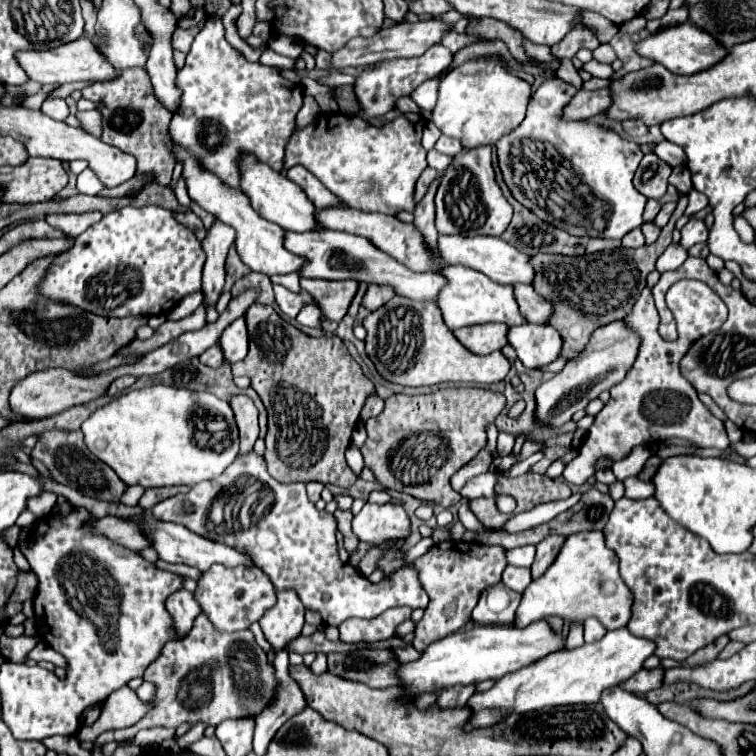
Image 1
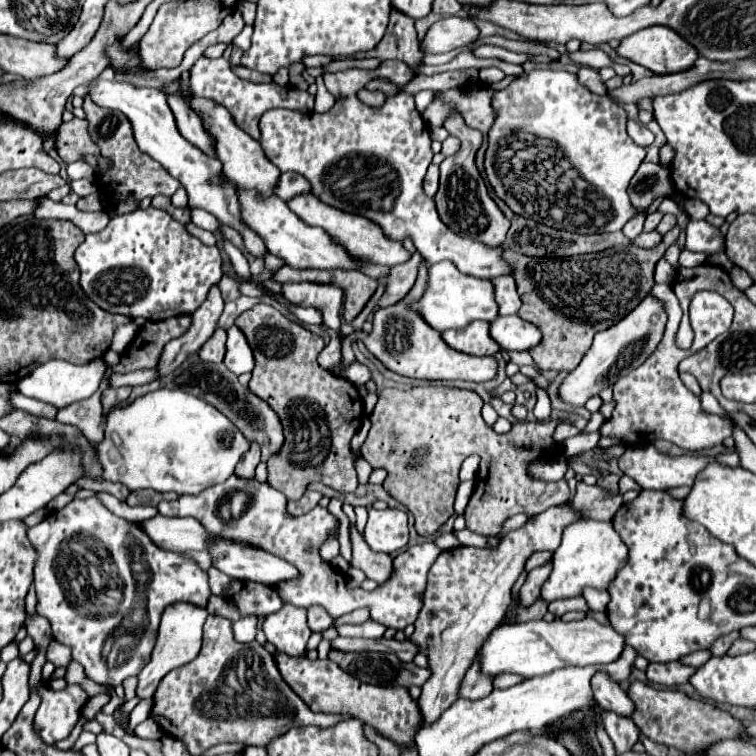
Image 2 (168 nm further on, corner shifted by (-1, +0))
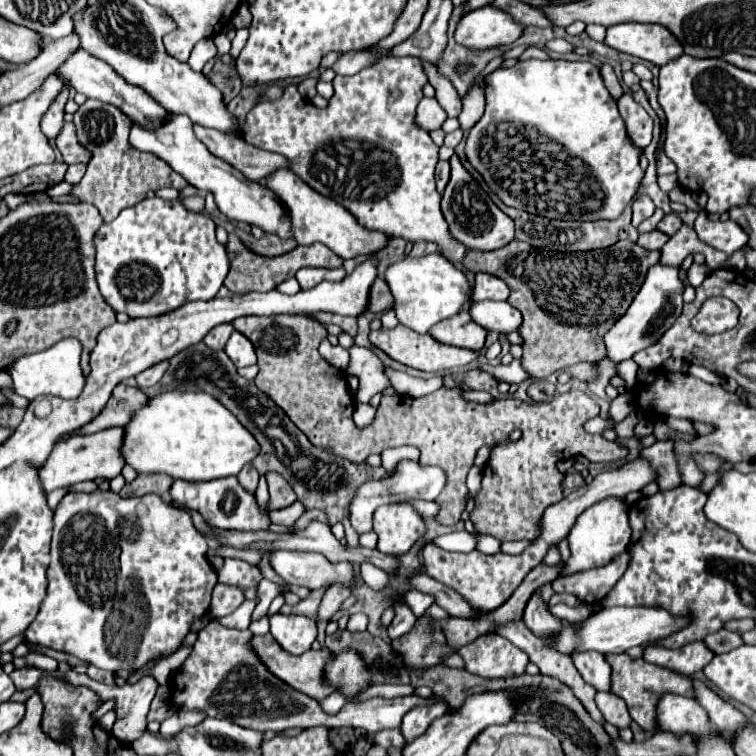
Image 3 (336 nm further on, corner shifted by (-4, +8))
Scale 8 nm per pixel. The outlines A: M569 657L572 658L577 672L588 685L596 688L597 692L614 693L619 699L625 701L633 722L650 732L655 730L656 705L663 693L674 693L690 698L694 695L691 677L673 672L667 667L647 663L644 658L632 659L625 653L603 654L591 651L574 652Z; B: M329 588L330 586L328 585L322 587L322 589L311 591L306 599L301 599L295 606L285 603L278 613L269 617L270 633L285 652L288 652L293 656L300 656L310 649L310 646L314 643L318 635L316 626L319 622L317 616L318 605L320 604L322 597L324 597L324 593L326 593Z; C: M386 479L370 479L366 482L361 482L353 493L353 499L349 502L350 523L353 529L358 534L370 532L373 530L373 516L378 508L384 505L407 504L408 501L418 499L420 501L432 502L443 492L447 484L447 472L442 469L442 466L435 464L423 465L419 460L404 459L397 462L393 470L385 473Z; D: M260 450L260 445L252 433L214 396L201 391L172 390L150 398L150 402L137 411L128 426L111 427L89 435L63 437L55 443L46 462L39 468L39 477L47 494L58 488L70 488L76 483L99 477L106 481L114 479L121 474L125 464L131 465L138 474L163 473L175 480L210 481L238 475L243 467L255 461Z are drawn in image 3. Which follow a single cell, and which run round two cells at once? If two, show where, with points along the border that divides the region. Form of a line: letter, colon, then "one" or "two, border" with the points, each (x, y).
A: two, border (604, 654), (603, 657), (611, 669), (609, 691)
B: two, border (278, 612), (283, 614), (303, 613), (316, 623)
C: one
D: two, border (125, 427), (122, 455), (126, 463)

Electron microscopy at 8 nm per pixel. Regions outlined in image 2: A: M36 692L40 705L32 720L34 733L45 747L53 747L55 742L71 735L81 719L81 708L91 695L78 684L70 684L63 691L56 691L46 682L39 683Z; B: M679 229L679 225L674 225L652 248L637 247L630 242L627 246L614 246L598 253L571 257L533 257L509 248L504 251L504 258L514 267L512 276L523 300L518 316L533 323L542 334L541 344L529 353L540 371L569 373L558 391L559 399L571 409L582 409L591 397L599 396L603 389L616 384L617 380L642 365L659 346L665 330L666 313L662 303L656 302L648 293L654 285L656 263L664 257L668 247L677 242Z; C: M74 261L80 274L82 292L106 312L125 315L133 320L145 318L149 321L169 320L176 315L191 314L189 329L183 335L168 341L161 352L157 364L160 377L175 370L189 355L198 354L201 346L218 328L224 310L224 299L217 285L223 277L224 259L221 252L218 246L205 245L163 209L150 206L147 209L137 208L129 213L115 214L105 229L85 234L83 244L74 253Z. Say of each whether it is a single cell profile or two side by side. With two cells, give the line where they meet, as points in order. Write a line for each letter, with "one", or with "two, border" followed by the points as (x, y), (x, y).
A: one
B: two, border (647, 296), (625, 316), (599, 330), (569, 373)
C: two, border (216, 284), (206, 292), (206, 297), (192, 314)

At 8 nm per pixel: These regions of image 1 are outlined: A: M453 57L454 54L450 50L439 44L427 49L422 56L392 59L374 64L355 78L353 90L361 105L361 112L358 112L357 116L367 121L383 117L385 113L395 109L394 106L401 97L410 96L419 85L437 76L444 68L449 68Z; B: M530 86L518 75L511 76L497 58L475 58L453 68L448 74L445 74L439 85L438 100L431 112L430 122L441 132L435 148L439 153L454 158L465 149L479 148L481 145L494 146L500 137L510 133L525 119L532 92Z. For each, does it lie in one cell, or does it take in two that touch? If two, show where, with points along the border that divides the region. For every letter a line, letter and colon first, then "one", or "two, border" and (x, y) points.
A: one
B: two, border (441, 134), (456, 138), (464, 149)

